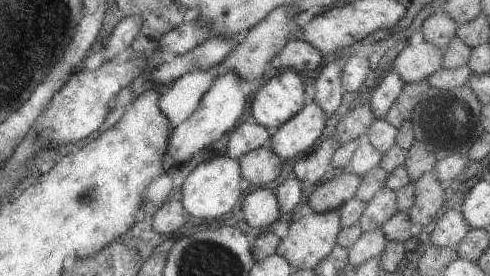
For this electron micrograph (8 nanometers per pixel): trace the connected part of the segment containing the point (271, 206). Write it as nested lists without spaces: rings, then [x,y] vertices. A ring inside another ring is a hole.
[[[262,187],[249,189],[249,192],[241,200],[241,212],[243,212],[243,220],[247,226],[254,229],[265,228],[281,219],[273,190]]]

